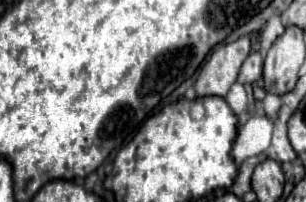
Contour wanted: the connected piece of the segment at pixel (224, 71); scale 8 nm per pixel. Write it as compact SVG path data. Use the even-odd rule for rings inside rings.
M240 36L234 42L218 44L210 58L204 62L194 84L196 96L226 96L236 82L238 70L250 52L250 38Z

